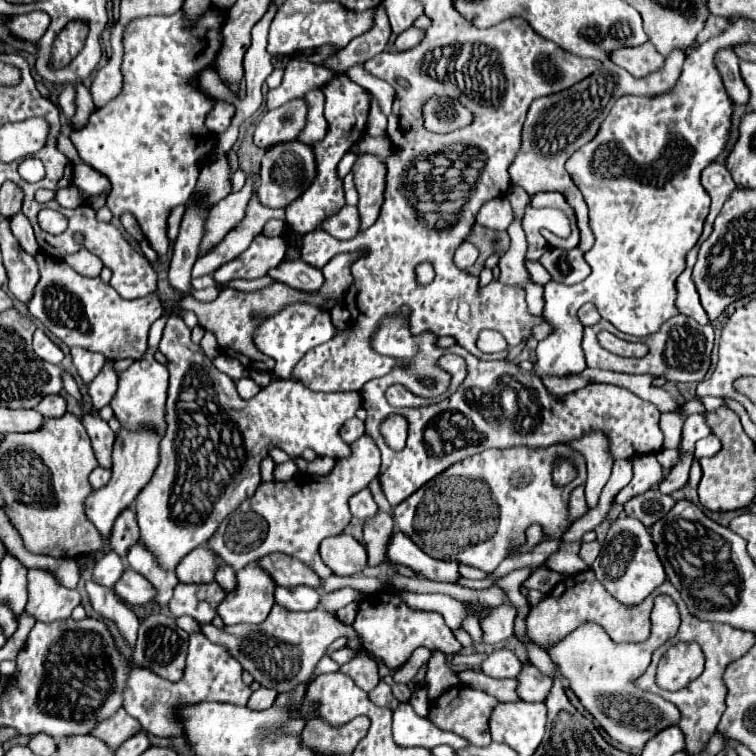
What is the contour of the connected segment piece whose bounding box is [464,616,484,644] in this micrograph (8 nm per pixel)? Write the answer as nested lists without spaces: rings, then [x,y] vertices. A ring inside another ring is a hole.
[[[472,616],[472,620],[464,620],[464,630],[472,636],[472,640],[474,642],[478,642],[478,644],[482,644],[484,640],[482,640],[482,628],[480,628],[480,624],[476,624],[476,618]]]

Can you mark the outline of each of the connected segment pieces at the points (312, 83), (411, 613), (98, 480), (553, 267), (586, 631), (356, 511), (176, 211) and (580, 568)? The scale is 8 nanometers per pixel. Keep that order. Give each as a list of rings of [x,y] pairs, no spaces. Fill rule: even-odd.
[[[288,62],[280,88],[268,92],[268,110],[278,108],[292,98],[300,98],[308,90],[324,86],[330,78],[334,78],[330,68],[314,66],[310,62]]]
[[[390,590],[368,594],[360,602],[360,608],[352,626],[362,636],[364,648],[374,652],[378,658],[382,658],[392,670],[400,668],[418,646],[424,646],[428,650],[442,650],[446,654],[458,654],[462,650],[460,642],[454,638],[452,630],[446,626],[440,614],[414,610],[398,594]]]
[[[98,466],[98,468],[90,474],[90,484],[92,484],[92,488],[94,488],[94,490],[98,490],[98,488],[106,486],[106,484],[108,484],[108,480],[110,480],[110,476],[112,476],[112,470]]]
[[[548,248],[540,256],[540,264],[550,272],[554,282],[562,284],[578,284],[590,274],[590,266],[584,260],[584,252],[580,248],[560,250]]]
[[[658,596],[656,598],[654,610],[651,612],[651,625],[650,638],[646,642],[642,642],[642,644],[616,644],[616,642],[610,640],[610,636],[604,632],[604,628],[600,624],[582,622],[582,626],[578,626],[574,632],[570,632],[560,644],[554,644],[548,652],[550,658],[558,664],[560,674],[570,680],[570,688],[580,698],[580,702],[586,706],[586,710],[602,724],[602,728],[614,740],[618,740],[628,750],[642,750],[646,746],[646,742],[650,738],[654,738],[660,730],[680,722],[680,710],[672,702],[664,700],[662,696],[644,692],[644,690],[634,686],[634,680],[640,678],[644,674],[644,670],[648,668],[652,652],[664,642],[668,642],[672,636],[676,636],[676,632],[678,632],[680,614],[678,614],[678,608],[676,608],[676,604],[670,596]]]
[[[368,488],[352,494],[352,498],[348,500],[348,506],[350,506],[352,516],[356,516],[360,520],[372,518],[376,514],[376,510],[378,510],[378,506],[376,506],[376,502],[374,502],[374,498],[372,498]]]
[[[179,205],[172,209],[167,220],[167,236],[174,242],[179,234],[180,224],[186,210],[185,205]]]
[[[572,542],[572,544],[560,544],[560,550],[556,554],[552,554],[546,564],[550,570],[554,572],[566,572],[566,574],[578,574],[578,572],[584,572],[588,570],[588,566],[578,558],[578,548],[580,548],[580,542]]]

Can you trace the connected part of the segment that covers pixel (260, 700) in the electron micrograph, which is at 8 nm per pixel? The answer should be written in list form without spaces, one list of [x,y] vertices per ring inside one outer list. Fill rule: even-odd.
[[[258,688],[250,700],[248,700],[248,708],[252,710],[264,710],[266,706],[272,706],[276,700],[276,692],[274,690],[268,690],[268,688]]]

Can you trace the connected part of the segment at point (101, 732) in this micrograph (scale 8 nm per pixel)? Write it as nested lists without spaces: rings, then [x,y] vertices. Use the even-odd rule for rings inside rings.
[[[120,708],[112,718],[100,722],[98,728],[92,730],[92,736],[104,740],[110,748],[116,748],[120,746],[120,742],[126,742],[128,738],[132,738],[132,734],[138,734],[140,730],[140,722],[136,722],[136,718],[128,716],[126,710]]]

